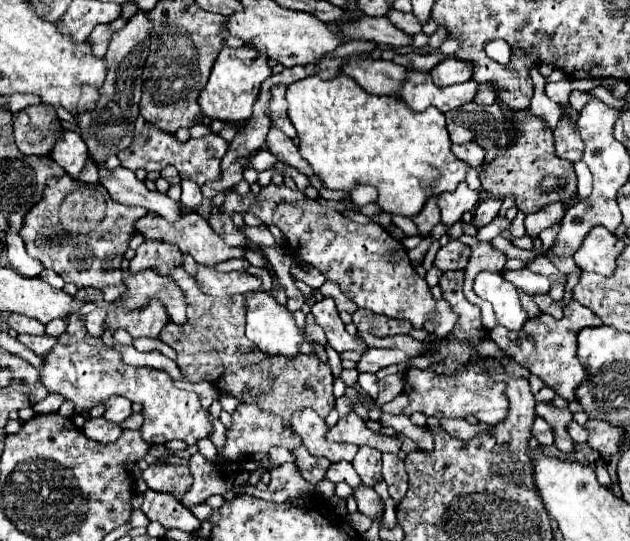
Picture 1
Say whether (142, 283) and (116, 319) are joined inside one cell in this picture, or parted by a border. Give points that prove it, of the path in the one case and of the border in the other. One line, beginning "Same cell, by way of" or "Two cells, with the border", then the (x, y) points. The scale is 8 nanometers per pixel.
Two cells, with the border (119, 302), (128, 311), (139, 311), (145, 309), (151, 300), (159, 300), (168, 314), (169, 321)

